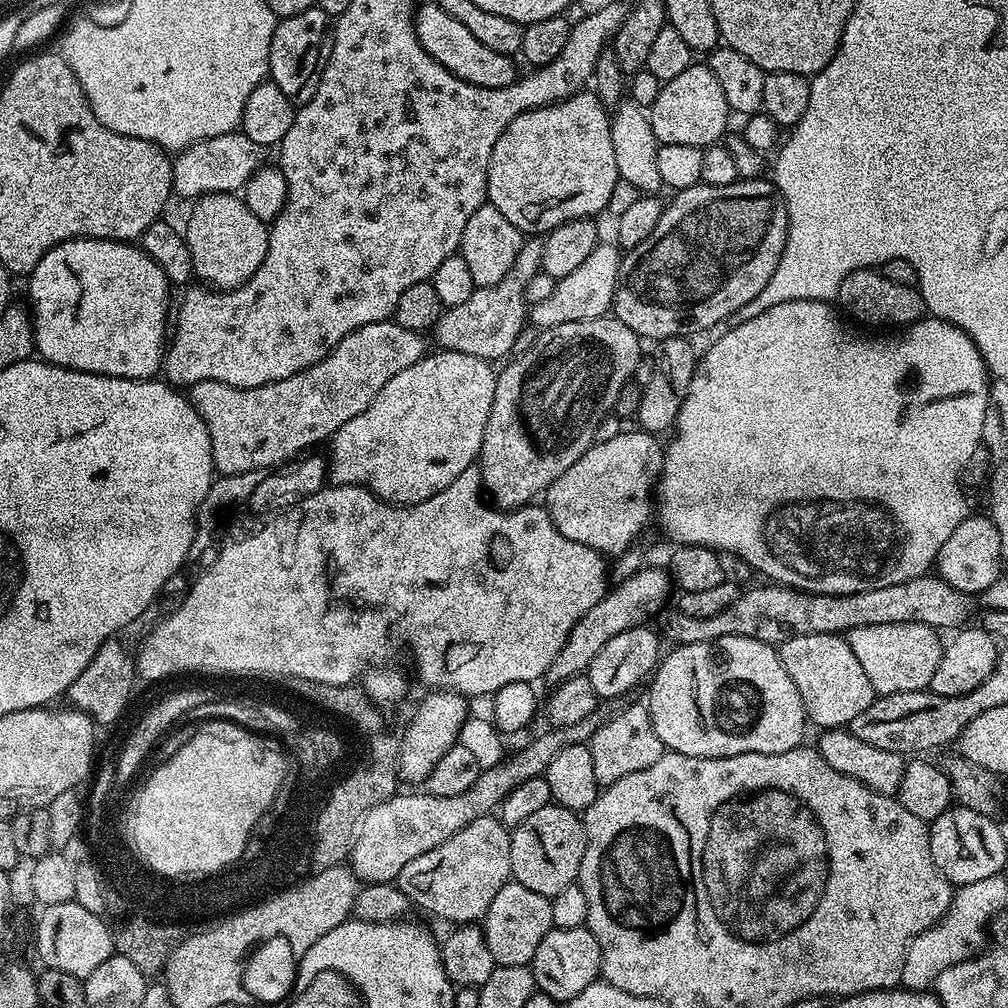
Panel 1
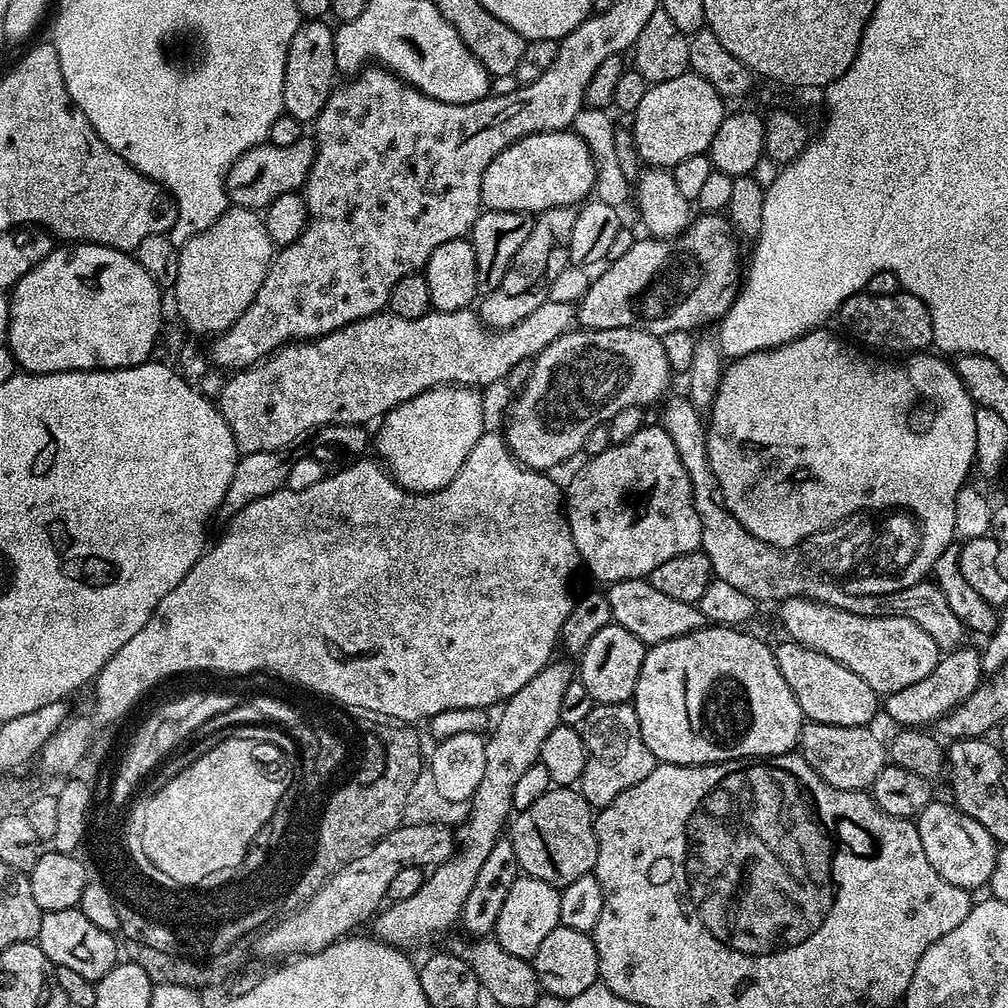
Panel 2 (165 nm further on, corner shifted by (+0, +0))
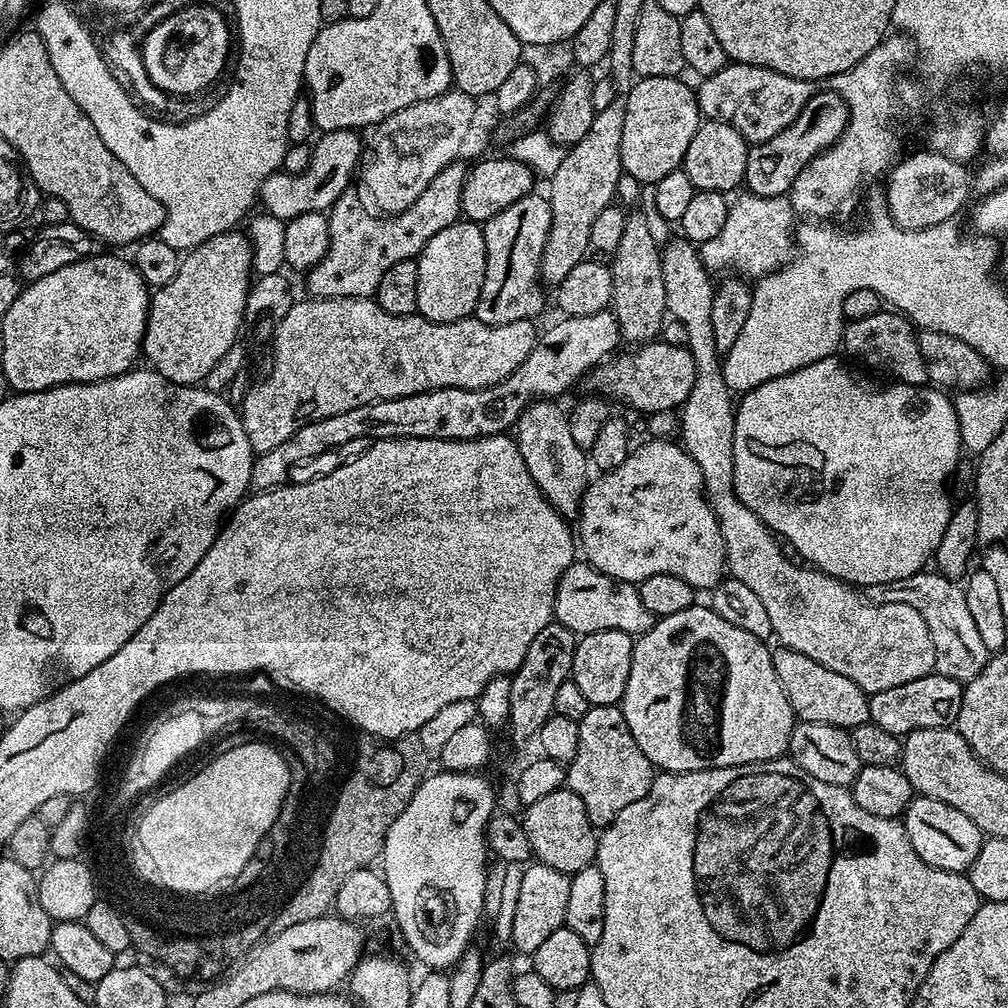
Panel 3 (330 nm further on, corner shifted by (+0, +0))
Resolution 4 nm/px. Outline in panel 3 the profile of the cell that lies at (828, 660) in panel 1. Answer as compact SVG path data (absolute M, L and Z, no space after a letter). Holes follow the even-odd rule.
M783 646L772 648L774 674L778 674L778 682L786 694L792 707L792 715L797 721L818 722L839 728L853 729L860 724L869 723L868 697L850 678L837 674L835 670L826 670L814 658L806 658L806 654L798 654L798 650L790 650Z

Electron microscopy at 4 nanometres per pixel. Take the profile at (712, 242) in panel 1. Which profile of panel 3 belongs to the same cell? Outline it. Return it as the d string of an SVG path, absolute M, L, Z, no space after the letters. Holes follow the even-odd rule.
M610 310L585 316L560 318L553 328L539 333L534 350L502 382L479 390L439 388L422 394L410 394L406 398L379 400L366 406L354 406L346 414L334 414L334 418L322 418L302 424L282 446L259 453L253 459L250 470L251 491L269 492L289 483L288 471L295 464L304 464L331 448L352 444L355 440L401 440L402 438L430 438L431 440L477 440L479 436L499 436L515 429L520 412L532 401L541 398L560 398L576 383L581 383L589 370L605 358L611 357L621 347L620 327Z

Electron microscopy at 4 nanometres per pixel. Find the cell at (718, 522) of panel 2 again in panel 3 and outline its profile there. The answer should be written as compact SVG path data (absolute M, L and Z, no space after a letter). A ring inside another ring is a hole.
M925 570L910 574L910 578L898 578L898 582L867 585L862 595L870 604L905 604L922 614L922 622L926 622L926 630L930 630L934 642L939 675L967 682L986 666L990 653L982 646L978 626L974 626L974 618L966 606L964 589L957 581L947 580L935 570Z

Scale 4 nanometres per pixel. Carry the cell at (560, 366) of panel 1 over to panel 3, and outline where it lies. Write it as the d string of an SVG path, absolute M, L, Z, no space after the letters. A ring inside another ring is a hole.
M649 342L624 351L605 359L588 372L586 384L588 382L595 395L629 404L643 414L670 412L684 405L696 378L694 358L687 347Z

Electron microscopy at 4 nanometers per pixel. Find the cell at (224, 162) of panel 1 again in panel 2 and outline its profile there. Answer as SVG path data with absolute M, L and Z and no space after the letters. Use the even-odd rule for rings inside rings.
M302 138L290 146L274 146L265 142L246 150L246 154L230 166L224 179L229 201L237 208L263 210L274 202L274 198L282 198L282 194L300 192L308 180L315 153L316 141L312 138Z

